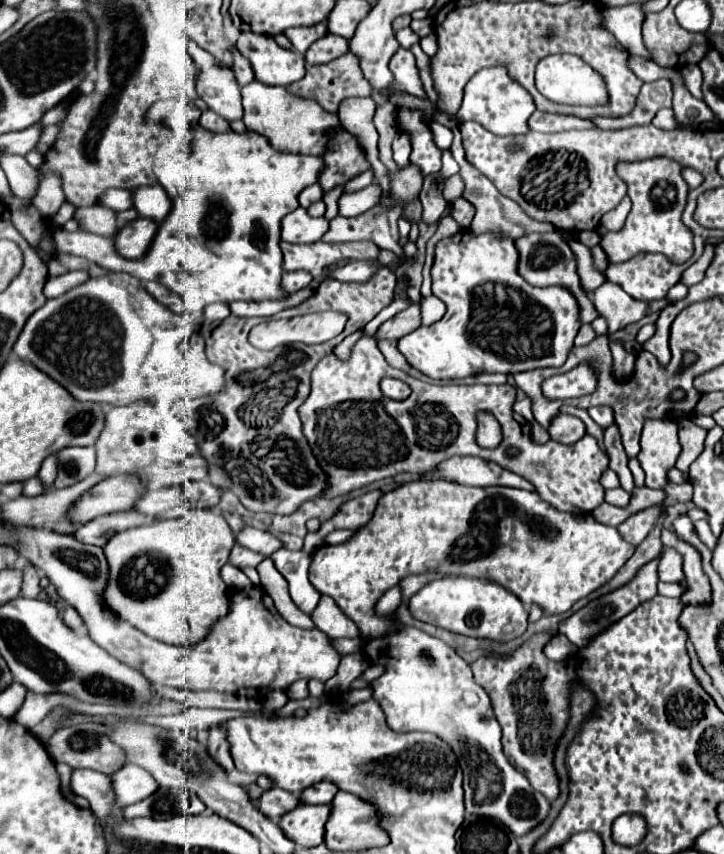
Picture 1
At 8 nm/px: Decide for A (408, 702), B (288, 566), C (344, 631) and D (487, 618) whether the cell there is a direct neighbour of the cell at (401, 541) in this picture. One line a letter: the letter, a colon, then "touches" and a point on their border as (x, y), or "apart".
A: touches (381, 637)
B: touches (310, 580)
C: touches (342, 611)
D: touches (491, 581)

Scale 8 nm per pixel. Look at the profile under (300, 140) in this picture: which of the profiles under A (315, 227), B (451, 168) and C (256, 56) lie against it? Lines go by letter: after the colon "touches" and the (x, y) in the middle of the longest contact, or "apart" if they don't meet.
A: apart
B: apart
C: touches (269, 85)

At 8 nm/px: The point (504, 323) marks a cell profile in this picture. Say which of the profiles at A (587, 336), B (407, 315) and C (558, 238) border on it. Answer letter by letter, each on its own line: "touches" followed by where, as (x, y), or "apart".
A: touches (576, 335)
B: touches (410, 332)
C: touches (547, 285)

